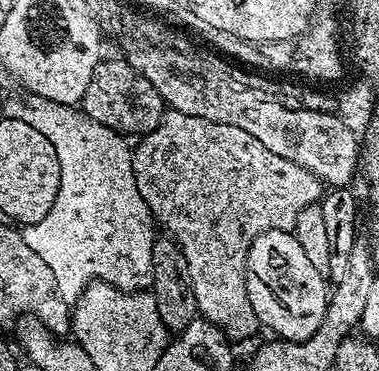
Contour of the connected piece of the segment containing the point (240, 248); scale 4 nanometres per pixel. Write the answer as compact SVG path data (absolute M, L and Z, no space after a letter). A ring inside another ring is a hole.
M168 108L157 127L140 136L137 143L139 146L137 144L134 146L131 155L133 175L137 179L137 191L141 191L141 199L145 199L156 226L179 244L185 255L185 263L189 263L189 279L191 280L191 290L195 296L195 308L198 316L202 320L216 325L232 342L243 341L246 337L253 336L255 332L260 332L261 326L253 311L253 303L249 303L249 291L247 290L249 247L253 243L253 239L257 239L257 235L270 229L294 230L297 215L301 215L301 211L305 211L305 207L316 204L324 196L323 182L309 171L305 171L305 167L297 167L297 163L293 163L289 159L281 159L281 155L273 155L273 151L269 151L269 147L264 147L258 139L253 139L253 135L249 135L249 131L241 131L241 127L229 127L229 123L213 123L209 119L197 119L197 115L185 115L172 108Z

